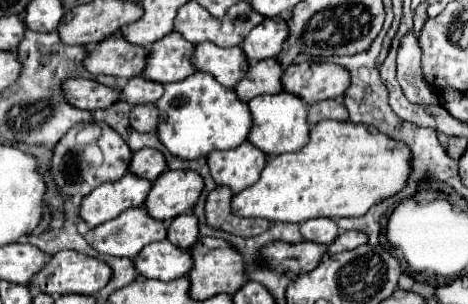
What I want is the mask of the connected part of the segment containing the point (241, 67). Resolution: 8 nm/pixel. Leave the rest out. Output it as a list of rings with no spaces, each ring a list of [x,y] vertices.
[[[211,43],[195,45],[191,63],[195,71],[213,75],[223,87],[233,89],[243,73],[247,73],[247,61],[243,61],[243,51],[239,47],[217,47]]]

